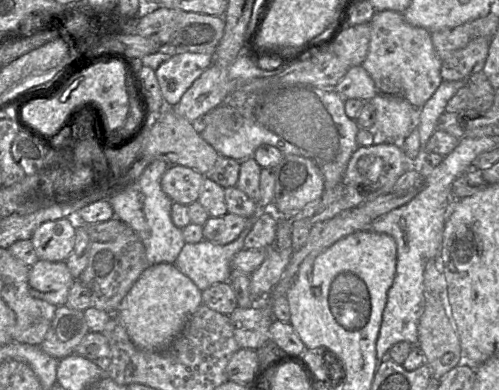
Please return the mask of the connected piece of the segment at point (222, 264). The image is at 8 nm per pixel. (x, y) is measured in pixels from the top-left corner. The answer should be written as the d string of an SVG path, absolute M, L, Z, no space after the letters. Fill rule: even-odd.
M249 218L248 225L241 232L239 237L225 245L218 245L203 239L198 243L185 243L174 264L188 276L195 285L202 291L216 283L228 282L231 275L231 261L233 257L244 247L244 240L251 231L253 220Z

